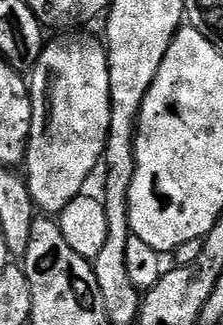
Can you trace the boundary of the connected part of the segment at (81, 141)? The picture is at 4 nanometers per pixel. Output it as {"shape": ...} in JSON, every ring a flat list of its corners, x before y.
{"shape":[[65,33,57,40,46,42,43,53,39,57,39,61,34,65,31,72,31,78,28,80,29,94,33,100,33,120,31,121,31,133,29,134,29,150,25,153,24,170,29,170,27,174,27,182,29,184,29,192,33,198,33,206,41,213,59,213,67,204,77,195,82,194,86,190,85,182,93,175,93,170,98,170,99,164,102,162,105,154,105,146,107,145,107,133,111,123,111,81,109,80,109,53,106,44,100,38,97,39,93,35,81,35,85,33]]}

